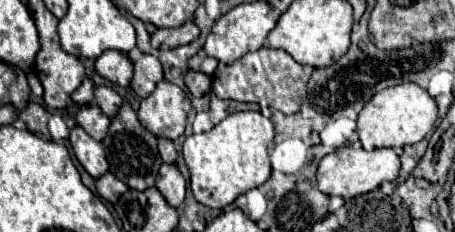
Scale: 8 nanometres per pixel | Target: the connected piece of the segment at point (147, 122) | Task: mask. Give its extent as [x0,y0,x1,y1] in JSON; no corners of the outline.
[139,81,187,141]

